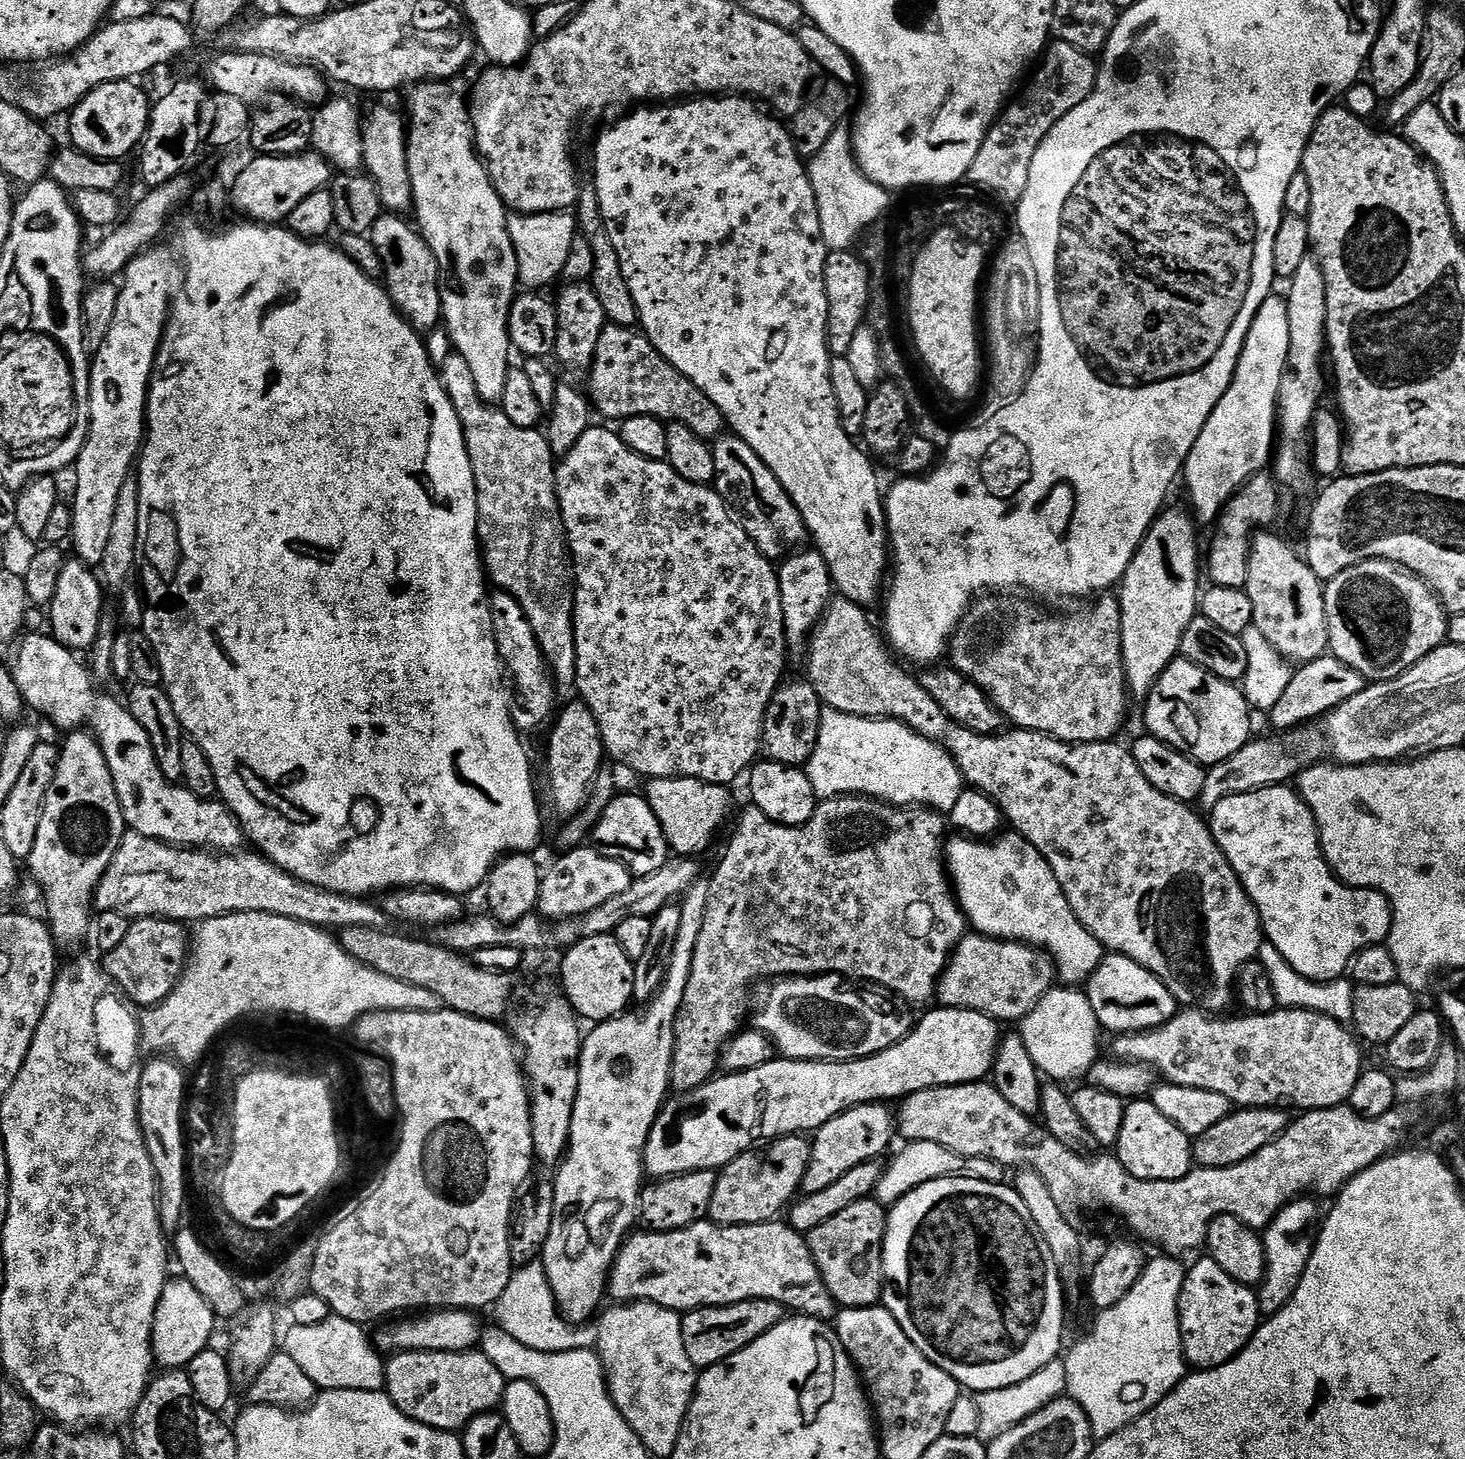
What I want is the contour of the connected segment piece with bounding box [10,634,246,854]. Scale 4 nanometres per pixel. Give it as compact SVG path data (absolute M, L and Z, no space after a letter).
M28 634L19 641L18 647L15 649L16 661L10 664L10 669L12 672L13 680L17 683L18 690L21 691L21 696L24 699L25 705L29 709L41 712L46 719L52 724L57 724L58 727L64 728L63 730L76 730L84 726L90 726L90 731L93 736L96 737L97 742L102 746L102 754L106 754L106 766L110 766L110 774L114 778L114 786L116 787L116 793L118 794L118 802L122 806L122 814L124 815L125 825L131 831L142 834L146 838L154 838L155 840L160 840L163 844L175 844L181 848L195 848L197 850L211 850L213 852L219 852L221 854L231 854L237 850L243 849L246 844L246 837L244 835L244 830L241 828L240 823L236 821L235 816L228 811L227 804L221 802L219 799L213 798L210 800L203 800L198 798L190 791L189 788L181 786L179 783L167 780L162 774L162 770L158 766L158 762L154 758L154 750L150 746L150 738L146 738L146 730L142 730L142 726L138 726L138 722L134 718L134 714L130 714L127 707L123 703L120 704L112 696L103 696L102 693L96 692L97 685L94 683L94 677L84 664L79 660L77 653L71 648L62 646L55 638L50 634Z

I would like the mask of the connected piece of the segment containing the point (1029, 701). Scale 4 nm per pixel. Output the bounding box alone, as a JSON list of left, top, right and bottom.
[951,594,1130,744]

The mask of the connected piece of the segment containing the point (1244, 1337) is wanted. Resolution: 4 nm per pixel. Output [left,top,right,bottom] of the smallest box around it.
[1180,1258,1262,1369]

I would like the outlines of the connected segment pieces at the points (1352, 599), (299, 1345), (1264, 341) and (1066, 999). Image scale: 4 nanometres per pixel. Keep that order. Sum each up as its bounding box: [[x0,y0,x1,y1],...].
[[1324,560,1449,682],[282,1314,385,1392],[1182,294,1289,525],[1018,986,1102,1078]]

